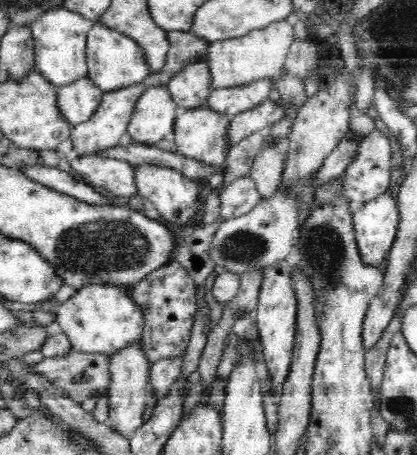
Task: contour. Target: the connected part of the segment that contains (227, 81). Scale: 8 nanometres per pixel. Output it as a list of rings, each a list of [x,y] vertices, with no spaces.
[[[284,18],[272,22],[264,28],[256,28],[238,38],[231,38],[209,43],[207,60],[211,83],[214,89],[252,84],[262,78],[278,76],[287,59],[290,45],[294,41],[294,20]]]

